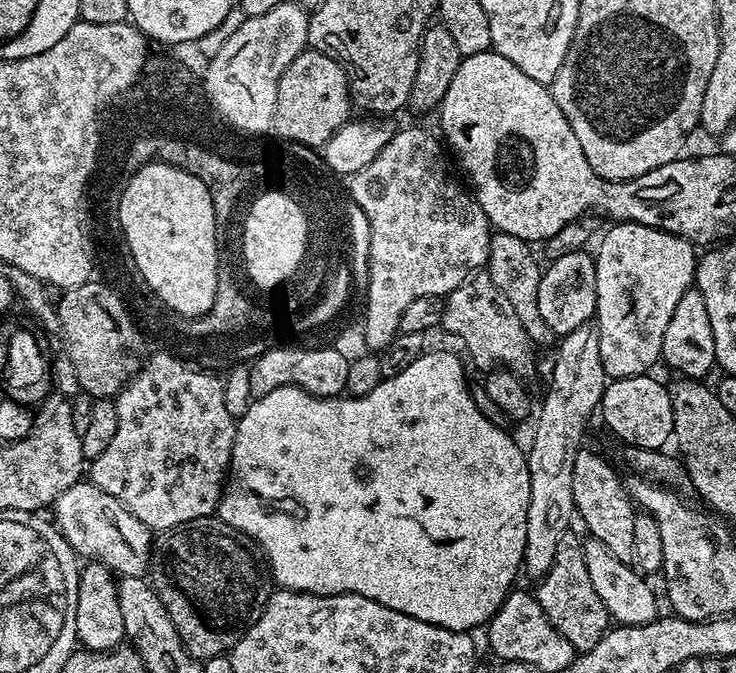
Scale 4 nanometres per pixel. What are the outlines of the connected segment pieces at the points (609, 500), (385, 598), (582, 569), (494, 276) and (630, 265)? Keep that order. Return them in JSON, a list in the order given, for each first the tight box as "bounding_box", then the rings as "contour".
[{"bounding_box":[574,450,634,565],"contour":[[[581,450],[574,458],[574,506],[578,520],[588,527],[587,535],[602,542],[610,554],[631,565],[634,546],[634,507],[625,481],[596,452]]]},{"bounding_box":[215,350,530,633],"contour":[[[428,350],[428,351],[425,351],[425,353],[424,353],[424,355],[422,355],[422,356],[420,356],[420,357],[418,357],[418,358],[417,358],[417,359],[416,359],[416,360],[415,360],[415,361],[414,361],[414,362],[410,362],[410,366],[406,366],[406,370],[402,370],[402,371],[401,371],[401,372],[399,372],[399,373],[398,373],[398,374],[394,374],[394,375],[393,375],[393,376],[385,376],[385,377],[384,377],[384,379],[383,379],[383,380],[381,380],[381,381],[380,381],[380,384],[379,384],[379,385],[378,385],[378,386],[374,386],[374,390],[370,390],[370,394],[366,394],[366,395],[365,395],[365,396],[350,396],[350,395],[347,395],[347,394],[341,394],[341,395],[338,395],[338,396],[312,396],[312,395],[311,395],[311,394],[309,394],[309,393],[308,393],[308,392],[307,392],[307,391],[306,391],[306,390],[302,390],[302,389],[301,389],[301,388],[295,388],[295,387],[294,387],[294,386],[286,386],[286,387],[285,387],[285,388],[279,388],[279,389],[278,389],[278,390],[274,390],[274,391],[273,391],[273,392],[271,392],[271,393],[270,393],[270,394],[266,394],[266,395],[265,395],[265,396],[262,396],[262,397],[259,397],[259,398],[256,398],[256,399],[253,399],[253,402],[252,402],[252,404],[251,404],[251,405],[250,405],[250,407],[249,407],[249,408],[248,408],[248,409],[247,409],[247,410],[246,410],[246,414],[242,414],[242,415],[241,415],[241,416],[240,416],[240,417],[239,417],[239,418],[238,418],[238,419],[237,419],[237,420],[236,420],[236,437],[235,437],[235,438],[234,438],[234,446],[233,446],[233,447],[232,447],[232,463],[231,463],[231,465],[230,465],[230,479],[229,479],[229,480],[228,480],[228,481],[227,481],[227,483],[225,483],[225,486],[224,486],[224,491],[223,491],[223,493],[222,493],[222,495],[221,495],[221,497],[220,497],[220,505],[218,505],[218,506],[217,506],[217,507],[216,507],[216,511],[215,511],[215,515],[217,515],[217,516],[219,516],[219,518],[220,518],[220,520],[221,520],[221,521],[222,521],[222,522],[226,522],[226,523],[227,523],[227,524],[228,524],[228,525],[229,525],[229,526],[230,526],[230,527],[232,527],[232,528],[233,528],[233,529],[234,529],[234,531],[235,531],[235,532],[239,532],[239,533],[240,533],[240,535],[241,535],[241,536],[243,536],[243,537],[245,537],[245,538],[247,538],[247,539],[248,539],[248,540],[249,540],[249,541],[252,541],[252,542],[255,542],[255,540],[257,540],[257,542],[258,542],[258,543],[260,543],[260,548],[261,548],[261,550],[262,550],[262,551],[264,551],[264,556],[265,556],[265,558],[266,558],[266,559],[268,559],[268,568],[269,568],[269,569],[268,569],[268,568],[267,568],[267,571],[268,571],[268,572],[269,572],[269,573],[270,573],[270,576],[271,576],[271,572],[270,572],[270,571],[272,571],[272,576],[273,576],[273,578],[274,578],[274,579],[276,579],[276,580],[277,580],[277,582],[278,582],[278,583],[280,583],[280,584],[277,584],[277,585],[279,585],[279,587],[280,587],[280,588],[281,588],[281,589],[284,589],[284,590],[287,590],[287,591],[290,591],[290,592],[309,592],[309,593],[310,593],[310,594],[318,594],[318,595],[319,595],[319,596],[333,596],[333,595],[334,595],[334,594],[358,594],[358,595],[359,595],[359,596],[361,596],[361,597],[362,597],[362,598],[370,598],[370,599],[371,599],[371,600],[373,600],[373,601],[374,601],[374,602],[382,602],[382,606],[390,606],[390,610],[398,610],[398,614],[410,614],[410,618],[418,618],[418,619],[419,619],[419,620],[421,620],[421,621],[422,621],[422,622],[430,622],[430,623],[431,623],[431,624],[433,624],[433,625],[434,625],[434,626],[438,626],[438,627],[439,627],[439,628],[445,628],[445,629],[446,629],[446,630],[454,630],[454,631],[455,631],[455,632],[467,632],[467,633],[471,633],[471,632],[472,632],[472,631],[473,631],[473,629],[472,629],[472,628],[476,628],[476,627],[478,627],[478,626],[479,626],[479,624],[480,624],[480,627],[481,627],[481,626],[484,626],[484,625],[487,625],[487,623],[488,623],[488,621],[489,621],[489,620],[491,620],[491,619],[492,619],[492,615],[493,615],[493,614],[495,614],[495,613],[496,613],[496,611],[497,611],[497,610],[498,610],[498,606],[502,606],[502,602],[503,602],[503,601],[504,601],[504,600],[505,600],[505,598],[506,598],[506,597],[508,597],[508,594],[509,594],[509,592],[511,592],[511,591],[513,591],[513,588],[514,588],[514,585],[515,585],[515,584],[512,584],[512,583],[514,583],[514,582],[515,582],[515,580],[516,580],[516,575],[518,575],[518,574],[519,574],[519,575],[521,575],[521,572],[522,572],[522,565],[523,565],[523,562],[524,562],[524,547],[525,547],[525,546],[526,546],[526,510],[530,510],[530,470],[529,470],[529,469],[528,469],[528,457],[527,457],[527,455],[526,455],[526,452],[525,452],[525,449],[524,449],[524,448],[523,448],[523,447],[521,447],[521,448],[519,448],[519,446],[518,446],[518,445],[516,445],[516,444],[515,444],[515,442],[514,442],[514,441],[512,441],[512,440],[511,440],[511,438],[510,438],[510,437],[508,437],[508,436],[507,436],[507,434],[506,434],[506,433],[504,433],[504,432],[503,432],[503,431],[504,431],[504,430],[505,430],[505,429],[504,429],[504,428],[503,428],[503,427],[501,427],[501,425],[498,425],[498,424],[495,424],[495,423],[494,423],[494,422],[490,422],[490,418],[486,418],[486,414],[482,414],[482,413],[481,413],[481,412],[480,412],[480,411],[479,411],[479,410],[478,410],[478,406],[477,406],[477,405],[476,405],[476,403],[475,403],[475,402],[474,402],[474,398],[473,398],[473,397],[472,397],[472,393],[471,393],[471,391],[470,391],[470,384],[467,384],[467,382],[466,382],[466,381],[464,381],[464,368],[463,368],[463,366],[462,366],[462,365],[460,365],[460,360],[459,360],[459,358],[458,358],[458,357],[456,357],[456,356],[455,356],[455,354],[454,354],[454,353],[452,353],[452,352],[432,352],[432,350]]]},{"bounding_box":[534,530,610,653],"contour":[[[569,530],[562,534],[562,542],[558,542],[558,550],[554,553],[554,562],[548,573],[537,583],[540,585],[534,588],[534,595],[550,626],[554,626],[554,630],[558,630],[558,634],[562,634],[562,638],[566,638],[566,642],[570,642],[570,646],[574,646],[577,653],[582,653],[598,646],[610,627],[610,617],[590,582],[583,558],[582,540],[574,532]]]},{"bounding_box":[486,231,554,346],"contour":[[[493,231],[489,238],[489,256],[486,271],[488,277],[494,282],[494,286],[498,286],[498,290],[502,290],[502,294],[506,294],[506,302],[510,302],[514,314],[518,314],[518,322],[522,322],[522,330],[526,330],[526,334],[531,338],[533,345],[540,346],[540,344],[548,343],[551,345],[554,340],[554,333],[550,330],[550,326],[546,326],[546,321],[542,319],[542,314],[538,311],[538,282],[540,281],[542,264],[538,256],[538,261],[536,261],[532,248],[533,245],[529,241],[518,238],[514,234]]]},{"bounding_box":[594,222,698,380],"contour":[[[616,222],[611,225],[612,229],[601,235],[600,249],[594,252],[594,259],[596,261],[596,315],[594,323],[598,334],[598,350],[602,354],[602,366],[604,373],[612,380],[621,380],[622,378],[630,378],[631,376],[645,375],[652,367],[655,366],[656,360],[661,359],[660,351],[662,350],[662,338],[666,334],[666,326],[670,326],[670,317],[674,314],[674,306],[678,304],[678,298],[682,298],[682,294],[686,292],[689,286],[696,278],[696,261],[698,259],[697,249],[684,236],[675,236],[661,228],[654,226],[642,226],[641,224],[630,224],[627,222]]]}]

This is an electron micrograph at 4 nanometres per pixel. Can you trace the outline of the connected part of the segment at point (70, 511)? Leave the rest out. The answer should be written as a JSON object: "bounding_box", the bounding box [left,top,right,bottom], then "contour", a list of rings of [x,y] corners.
{"bounding_box":[54,482,154,576],"contour":[[[81,482],[70,486],[59,496],[54,505],[54,523],[60,533],[66,538],[69,546],[76,551],[77,557],[87,558],[89,561],[107,564],[113,573],[120,576],[144,576],[152,563],[152,545],[154,533],[138,518],[134,516],[114,494],[106,494],[97,484]]]}

